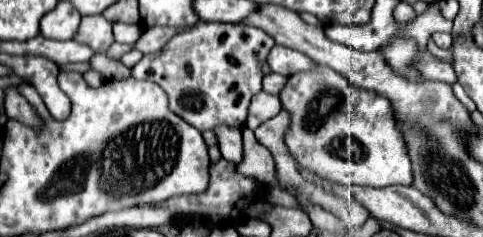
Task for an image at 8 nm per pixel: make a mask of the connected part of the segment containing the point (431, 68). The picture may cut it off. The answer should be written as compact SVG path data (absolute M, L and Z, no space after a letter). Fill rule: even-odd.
M424 55L422 61L416 65L416 69L422 73L424 79L432 79L432 81L444 81L448 85L456 83L456 73L452 69L452 65L434 59L432 55Z

